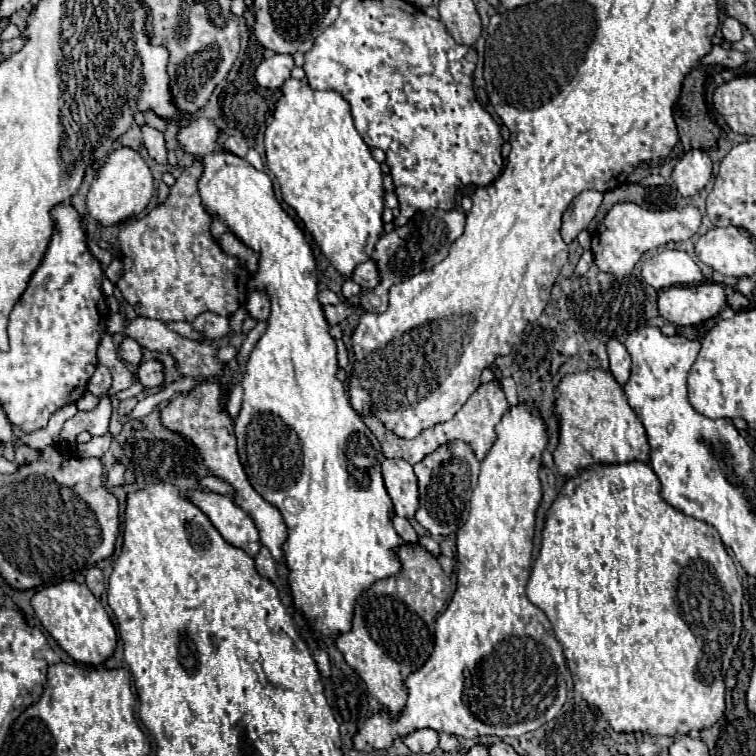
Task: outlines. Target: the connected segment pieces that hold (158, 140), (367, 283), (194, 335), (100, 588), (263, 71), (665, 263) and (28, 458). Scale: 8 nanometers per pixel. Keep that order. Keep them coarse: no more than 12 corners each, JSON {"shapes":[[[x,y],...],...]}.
{"shapes":[[[143,125],[143,145],[157,163],[167,165],[163,133]],[[373,259],[357,265],[351,279],[367,291],[379,285]],[[167,323],[171,331],[191,337],[195,341],[203,339],[189,323]],[[97,567],[85,573],[87,587],[99,599],[105,591],[103,571]],[[291,55],[261,61],[255,79],[265,89],[279,89],[291,77]],[[685,251],[643,261],[643,281],[655,289],[705,279]],[[21,445],[15,449],[17,465],[31,463],[39,457],[37,449]]]}

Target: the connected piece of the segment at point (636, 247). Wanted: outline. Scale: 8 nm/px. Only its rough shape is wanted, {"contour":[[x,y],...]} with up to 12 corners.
{"contour":[[617,203],[591,241],[603,273],[631,275],[641,257],[691,239],[693,205]]}

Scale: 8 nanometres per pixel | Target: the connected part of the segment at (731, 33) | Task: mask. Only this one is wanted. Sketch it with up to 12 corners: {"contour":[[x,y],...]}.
{"contour":[[727,17],[721,25],[723,37],[733,43],[743,35],[743,25]]}

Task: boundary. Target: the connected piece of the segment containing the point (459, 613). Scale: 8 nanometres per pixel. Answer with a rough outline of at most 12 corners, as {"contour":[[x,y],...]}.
{"contour":[[547,423],[495,425],[429,661],[353,747],[519,737],[567,695],[525,595]]}

